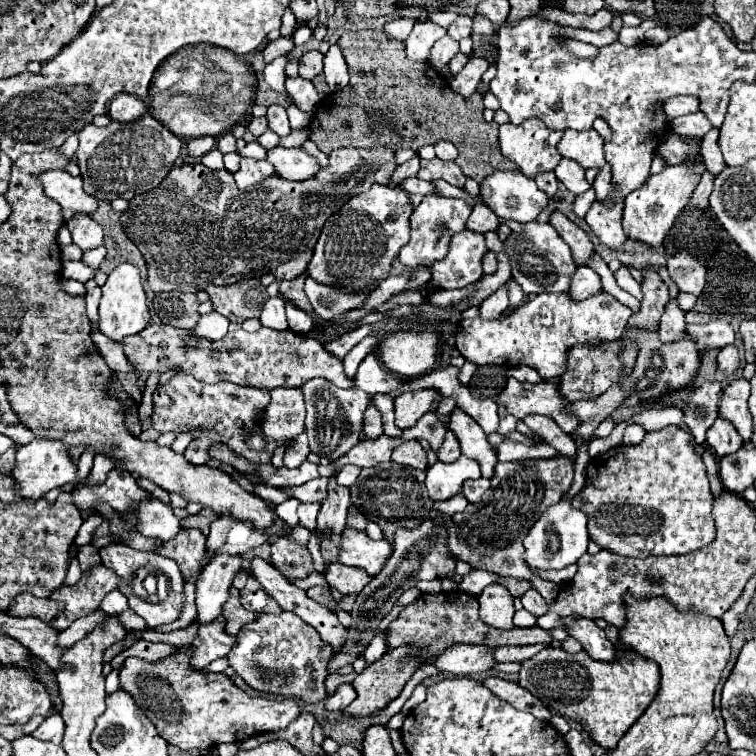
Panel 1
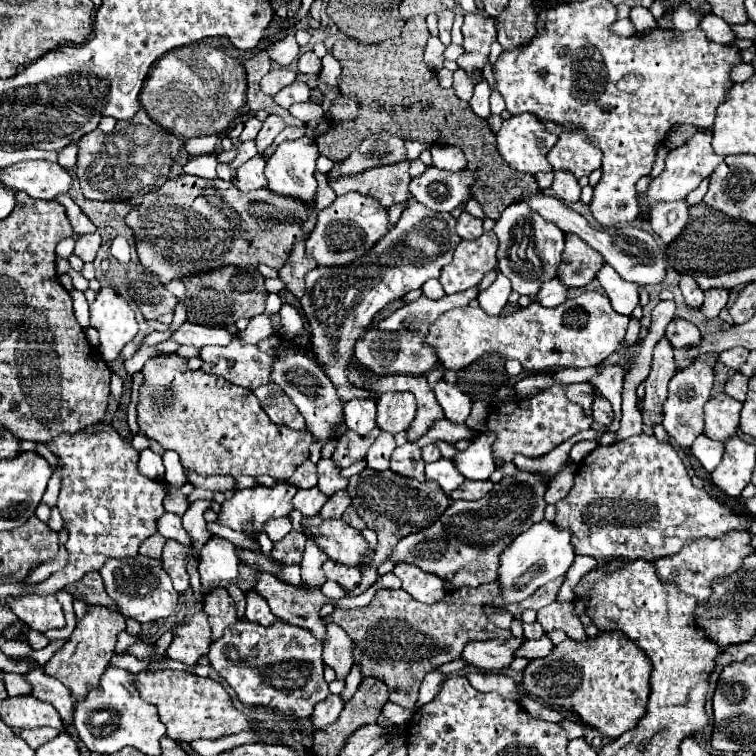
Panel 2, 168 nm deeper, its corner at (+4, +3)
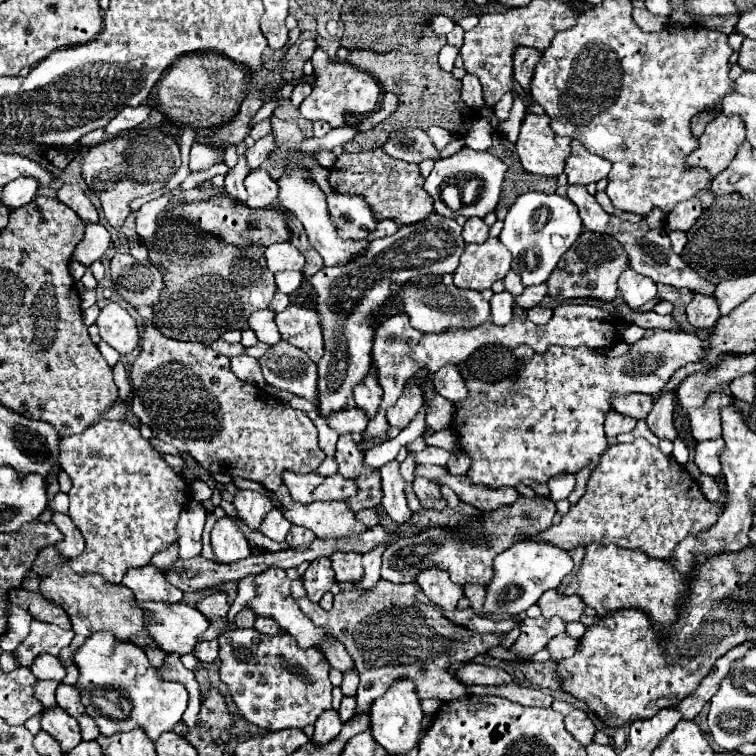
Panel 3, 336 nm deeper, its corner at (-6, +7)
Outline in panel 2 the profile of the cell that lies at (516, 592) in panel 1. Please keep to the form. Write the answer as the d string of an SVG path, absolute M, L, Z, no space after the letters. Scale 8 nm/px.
M562 579L546 583L546 587L540 587L534 595L528 599L512 605L502 603L502 591L498 587L498 581L480 585L480 587L460 587L454 591L448 591L442 601L434 605L420 603L406 591L398 589L378 589L372 603L362 609L334 609L332 615L328 615L324 621L334 621L340 625L354 641L354 659L362 665L362 675L374 675L378 679L384 679L384 683L390 687L390 701L404 707L414 709L418 699L418 687L426 673L434 671L438 665L446 661L454 661L462 655L462 649L470 641L484 641L484 639L512 639L514 635L510 631L502 631L494 627L488 619L478 619L478 615L484 615L482 605L492 603L496 607L506 607L514 615L520 615L524 609L540 609L544 605L550 605L556 599L556 591L560 587Z

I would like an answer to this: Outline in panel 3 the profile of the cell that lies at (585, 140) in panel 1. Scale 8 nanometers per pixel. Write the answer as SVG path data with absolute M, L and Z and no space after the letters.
M572 141L572 155L566 161L564 169L568 185L588 185L604 179L610 173L610 163L592 155L580 141Z

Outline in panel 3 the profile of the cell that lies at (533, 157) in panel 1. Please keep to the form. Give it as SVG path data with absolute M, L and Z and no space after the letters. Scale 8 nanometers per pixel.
M528 113L520 129L516 151L528 173L558 177L570 157L570 141L570 137L560 137L550 129L548 115Z

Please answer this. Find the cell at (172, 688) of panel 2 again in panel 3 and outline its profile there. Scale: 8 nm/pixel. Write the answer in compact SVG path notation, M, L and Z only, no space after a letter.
M216 689L208 691L202 709L200 709L200 721L206 729L230 729L234 717L226 709L224 695L220 695Z

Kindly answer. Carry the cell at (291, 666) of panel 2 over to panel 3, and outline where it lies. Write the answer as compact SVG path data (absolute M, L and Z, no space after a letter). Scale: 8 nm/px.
M230 629L220 639L220 681L228 685L228 693L238 713L270 731L314 725L316 719L332 709L332 683L328 679L330 665L320 651L300 651L290 635L260 635L256 629Z

